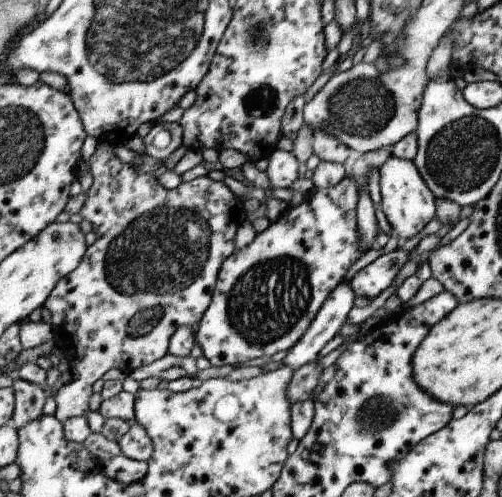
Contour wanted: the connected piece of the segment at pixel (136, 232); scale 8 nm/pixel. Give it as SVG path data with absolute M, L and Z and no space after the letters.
M100 143L97 145L95 153L89 159L90 174L93 177L93 183L87 192L85 203L79 212L80 216L90 222L93 227L93 232L97 235L95 243L89 246L86 252L85 259L82 260L77 271L63 279L61 283L54 288L53 294L45 304L51 315L51 325L53 326L53 337L55 345L64 353L64 360L67 362L72 372L73 379L63 385L57 391L55 401L57 407L55 416L58 416L62 422L66 423L70 418L85 416L90 411L90 398L94 390L94 382L98 382L112 368L120 369L126 374L138 370L141 366L146 366L164 358L169 354L169 347L173 335L182 326L197 327L202 318L205 316L206 310L213 303L214 292L217 291L217 283L223 264L230 256L236 252L236 234L242 226L242 206L240 198L232 193L232 190L224 184L224 182L214 181L208 176L202 176L192 180L192 182L183 182L176 189L166 190L159 182L159 173L138 172L136 168L131 166L131 162L122 163L116 154L111 150L112 145Z

